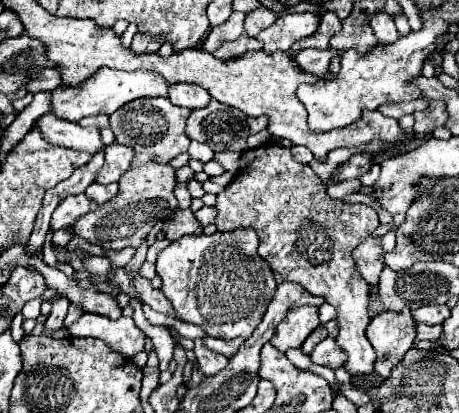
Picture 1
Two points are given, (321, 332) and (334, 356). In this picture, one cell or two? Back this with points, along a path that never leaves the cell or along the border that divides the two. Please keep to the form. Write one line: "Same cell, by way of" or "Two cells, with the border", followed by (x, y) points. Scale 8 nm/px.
Two cells, with the border (310, 356), (311, 352), (315, 349), (315, 346), (317, 346), (317, 344), (319, 344), (321, 340), (324, 340), (326, 337), (328, 337)

